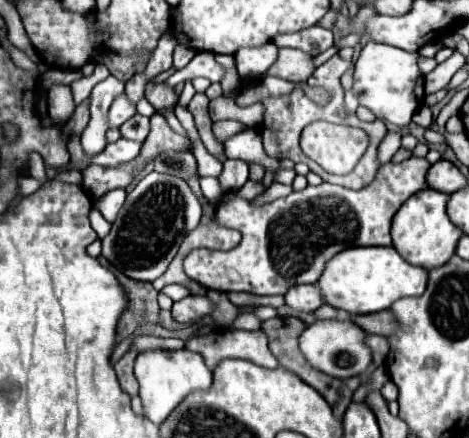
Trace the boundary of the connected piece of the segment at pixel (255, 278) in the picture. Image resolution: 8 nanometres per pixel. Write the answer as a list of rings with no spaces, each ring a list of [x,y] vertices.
[[[409,157],[403,163],[385,163],[381,169],[387,173],[379,175],[383,181],[371,181],[367,187],[355,191],[355,189],[345,189],[341,185],[331,185],[331,183],[321,183],[319,187],[307,185],[303,191],[295,191],[285,199],[275,199],[265,205],[253,205],[251,201],[243,197],[231,197],[227,203],[219,205],[215,215],[217,221],[225,227],[241,231],[243,239],[241,243],[231,249],[231,251],[211,251],[211,249],[193,249],[185,261],[183,269],[185,273],[201,283],[207,289],[217,289],[217,291],[247,291],[255,295],[285,295],[291,287],[301,285],[301,283],[317,283],[321,277],[325,263],[341,253],[343,249],[349,247],[365,247],[365,245],[391,245],[391,219],[397,213],[397,209],[415,193],[427,189],[425,175],[429,171],[429,161],[427,159],[417,159]]]

